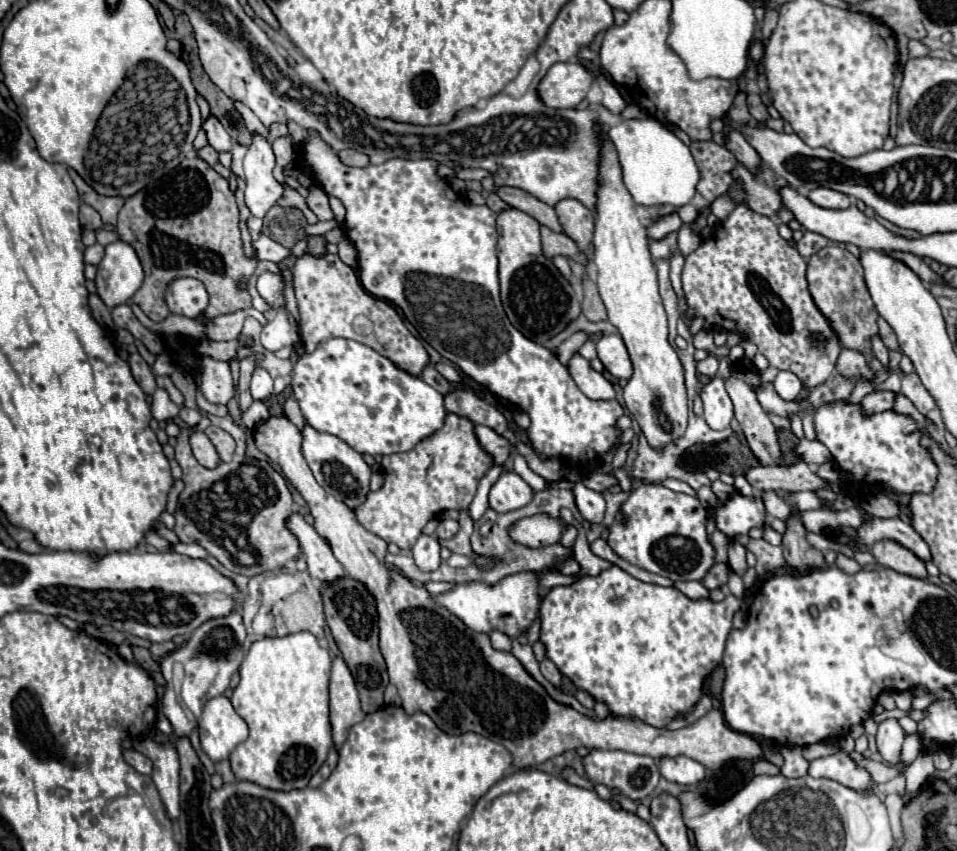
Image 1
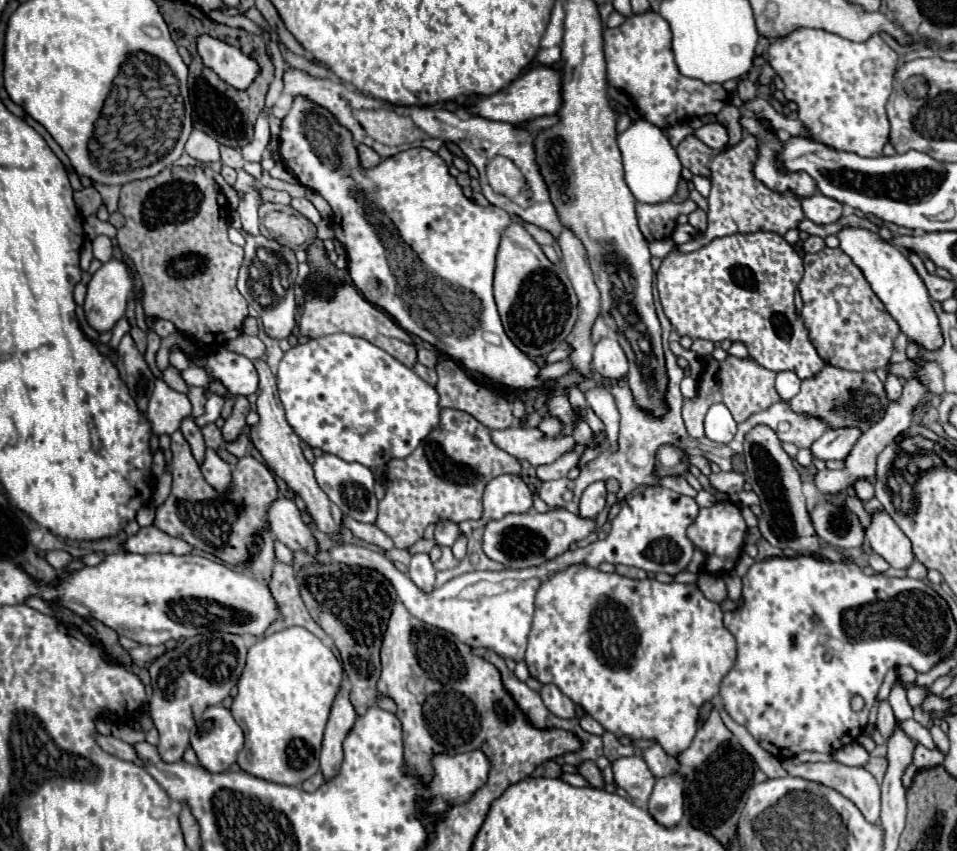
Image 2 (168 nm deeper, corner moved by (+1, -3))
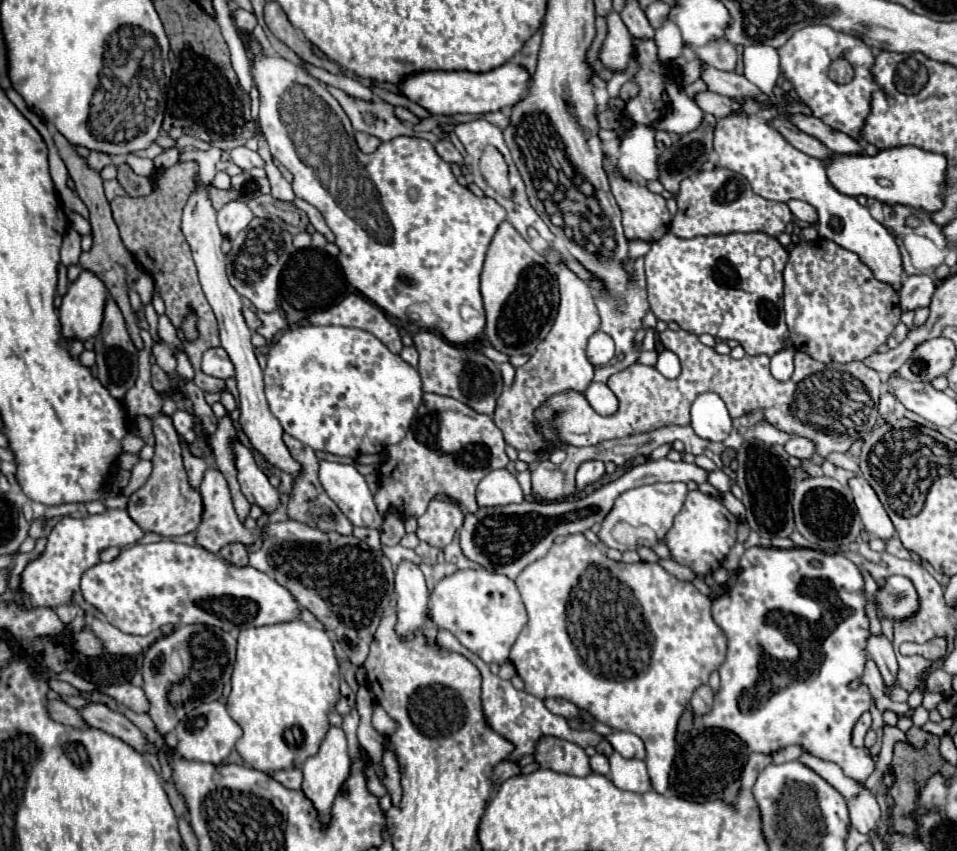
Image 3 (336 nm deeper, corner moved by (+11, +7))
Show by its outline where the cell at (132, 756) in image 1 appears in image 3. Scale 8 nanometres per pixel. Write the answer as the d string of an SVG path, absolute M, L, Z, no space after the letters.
M48 701L46 709L48 709L50 719L54 719L56 723L72 725L72 727L86 727L86 723L82 723L82 719L78 719L78 711L74 711L74 707L70 707L62 701Z

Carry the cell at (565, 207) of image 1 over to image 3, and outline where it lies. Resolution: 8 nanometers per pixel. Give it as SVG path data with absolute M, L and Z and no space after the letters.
M558 267L558 285L560 285L560 307L556 321L548 333L548 337L538 345L536 353L516 369L512 385L506 385L500 397L496 399L496 411L494 411L494 423L504 433L504 439L508 445L534 453L552 451L554 447L560 447L560 441L548 441L538 431L538 423L534 419L534 413L540 405L544 405L552 395L564 393L564 391L576 391L584 393L594 377L594 367L586 359L586 343L588 339L598 331L600 317L598 309L594 305L594 295L590 287L578 279L568 267Z

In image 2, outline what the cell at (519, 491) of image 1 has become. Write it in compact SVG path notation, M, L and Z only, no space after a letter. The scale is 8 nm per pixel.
M500 475L486 485L484 513L480 525L500 519L508 513L526 513L532 507L532 491L520 475Z

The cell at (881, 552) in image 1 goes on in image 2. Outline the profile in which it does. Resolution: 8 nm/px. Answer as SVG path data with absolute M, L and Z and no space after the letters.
M874 513L872 525L866 529L866 539L874 553L884 557L894 569L908 569L914 563L910 539L892 521L888 513Z

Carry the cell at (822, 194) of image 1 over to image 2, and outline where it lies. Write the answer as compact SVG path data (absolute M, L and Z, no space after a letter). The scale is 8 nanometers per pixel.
M812 195L802 199L802 211L814 223L834 223L842 217L842 209L844 205L840 201L824 195Z

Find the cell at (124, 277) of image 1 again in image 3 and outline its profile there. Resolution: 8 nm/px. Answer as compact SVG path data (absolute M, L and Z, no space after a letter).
M84 271L66 291L58 309L62 337L66 341L88 341L98 333L104 315L108 291L104 283L92 273Z

